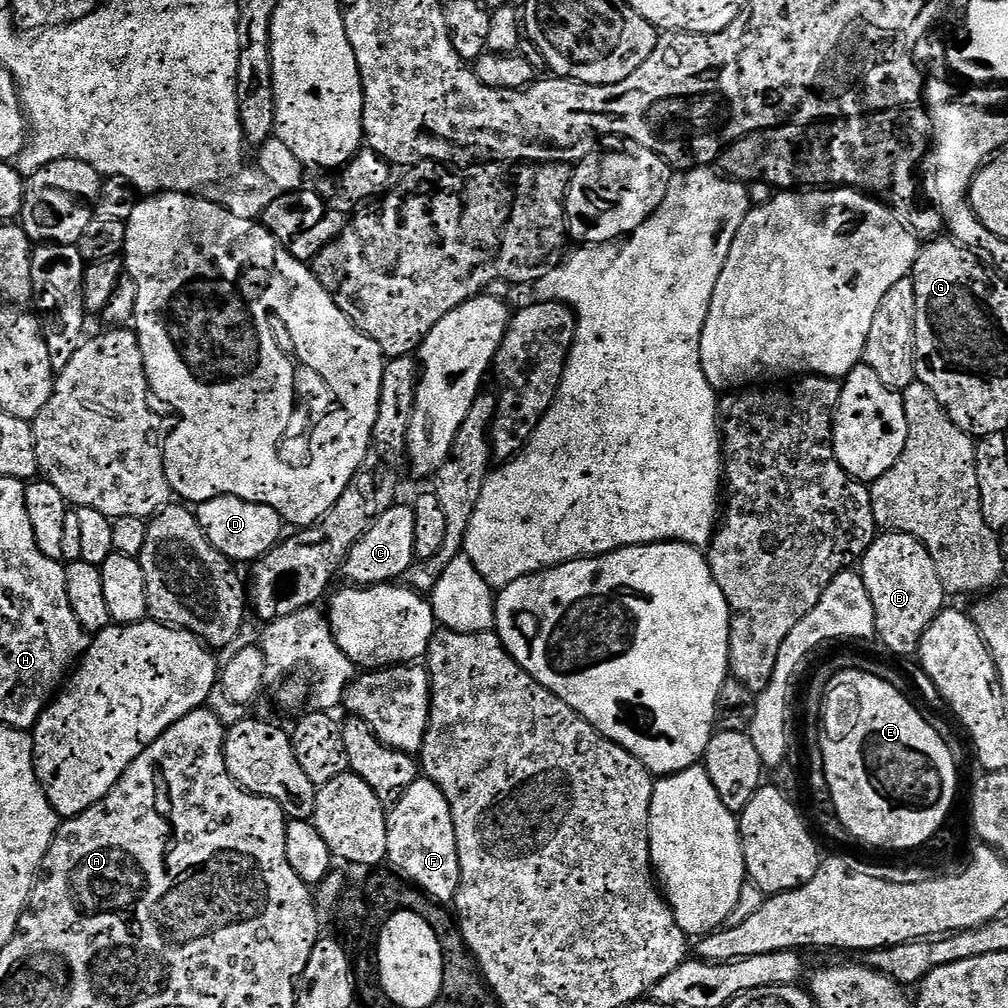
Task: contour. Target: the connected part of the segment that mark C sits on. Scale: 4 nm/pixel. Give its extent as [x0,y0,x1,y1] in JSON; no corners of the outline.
[342,504,416,586]

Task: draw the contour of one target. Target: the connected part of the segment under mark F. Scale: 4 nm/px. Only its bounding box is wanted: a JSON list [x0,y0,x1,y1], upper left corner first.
[387,778,460,905]

